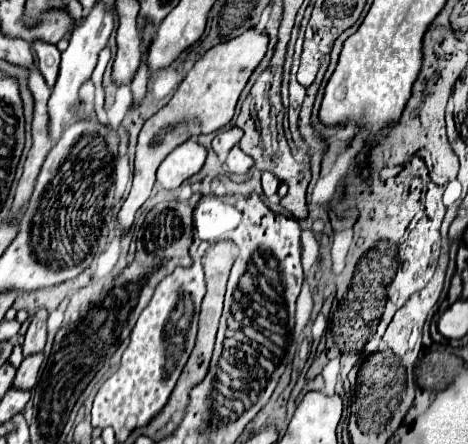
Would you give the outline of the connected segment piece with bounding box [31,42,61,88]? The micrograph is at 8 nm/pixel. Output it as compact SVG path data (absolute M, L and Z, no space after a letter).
M33 42L31 46L39 58L39 72L43 74L45 82L49 88L55 86L55 80L57 80L57 74L59 74L59 58L61 58L61 52L55 48L55 46L49 46L49 44L43 44L43 42Z

